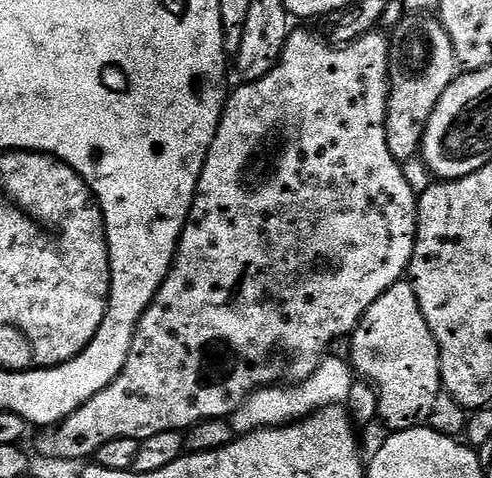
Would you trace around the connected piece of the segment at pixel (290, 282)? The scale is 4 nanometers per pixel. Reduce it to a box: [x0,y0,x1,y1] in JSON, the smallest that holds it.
[35,29,419,462]

